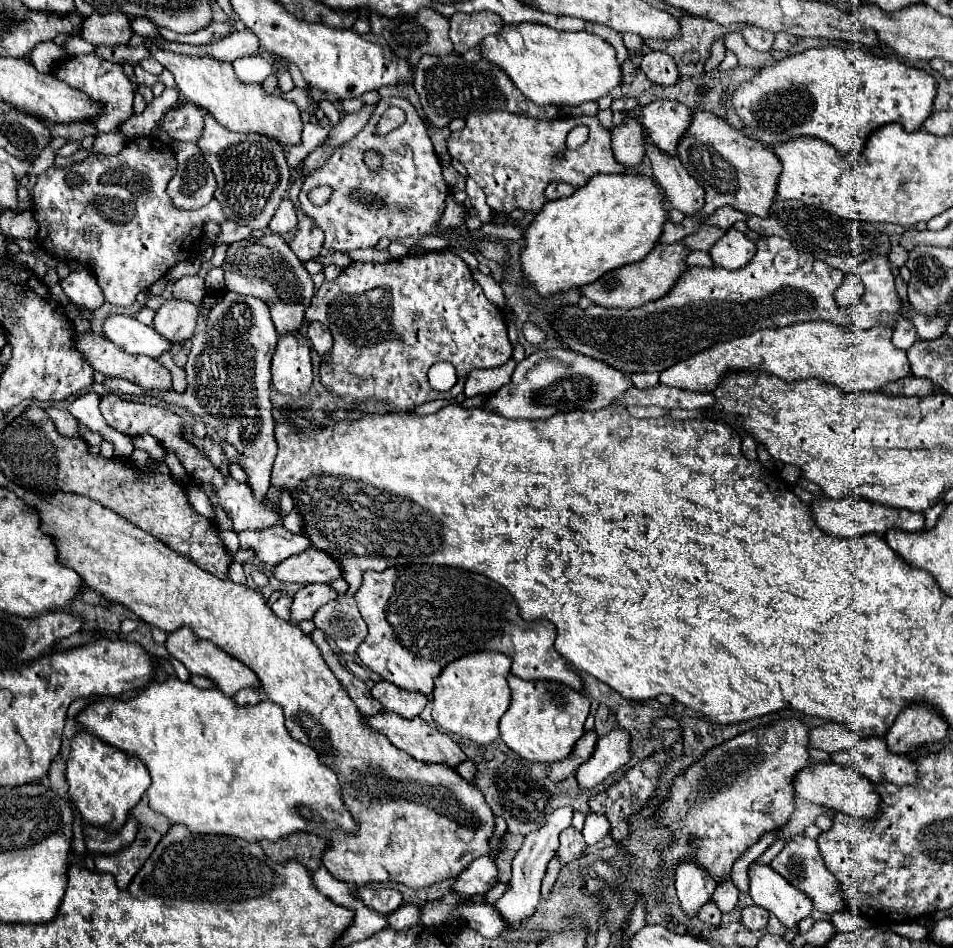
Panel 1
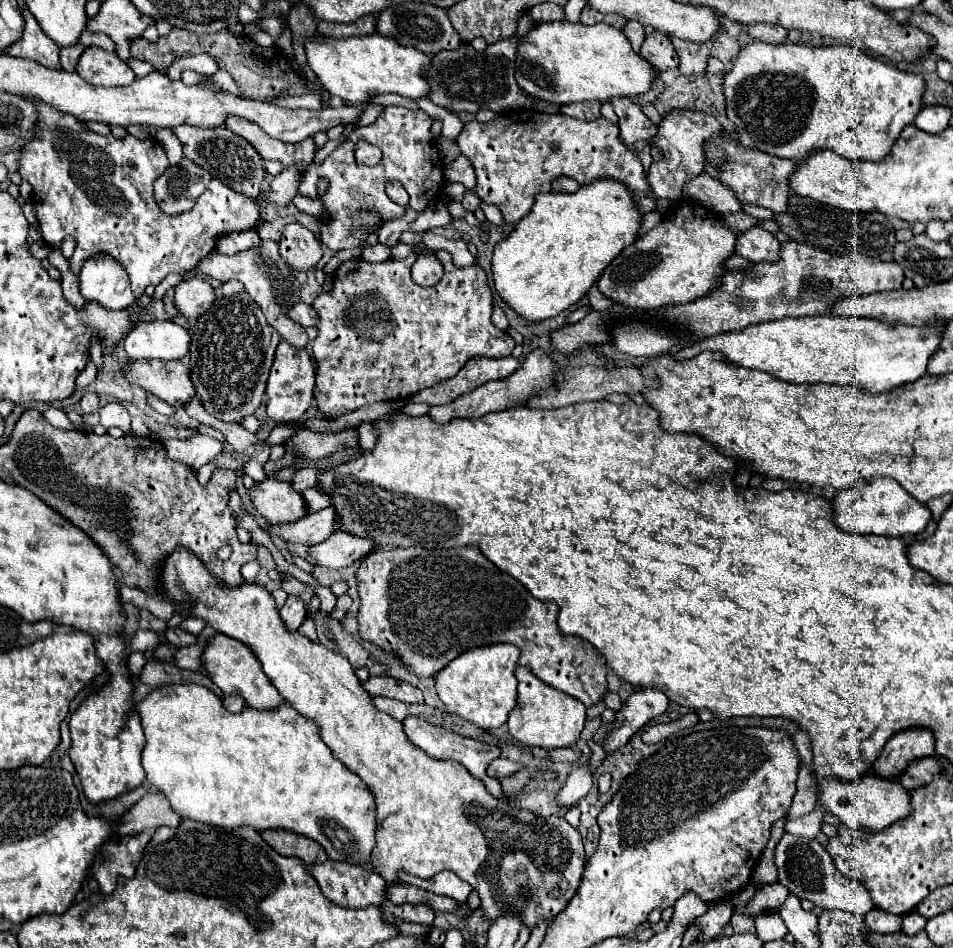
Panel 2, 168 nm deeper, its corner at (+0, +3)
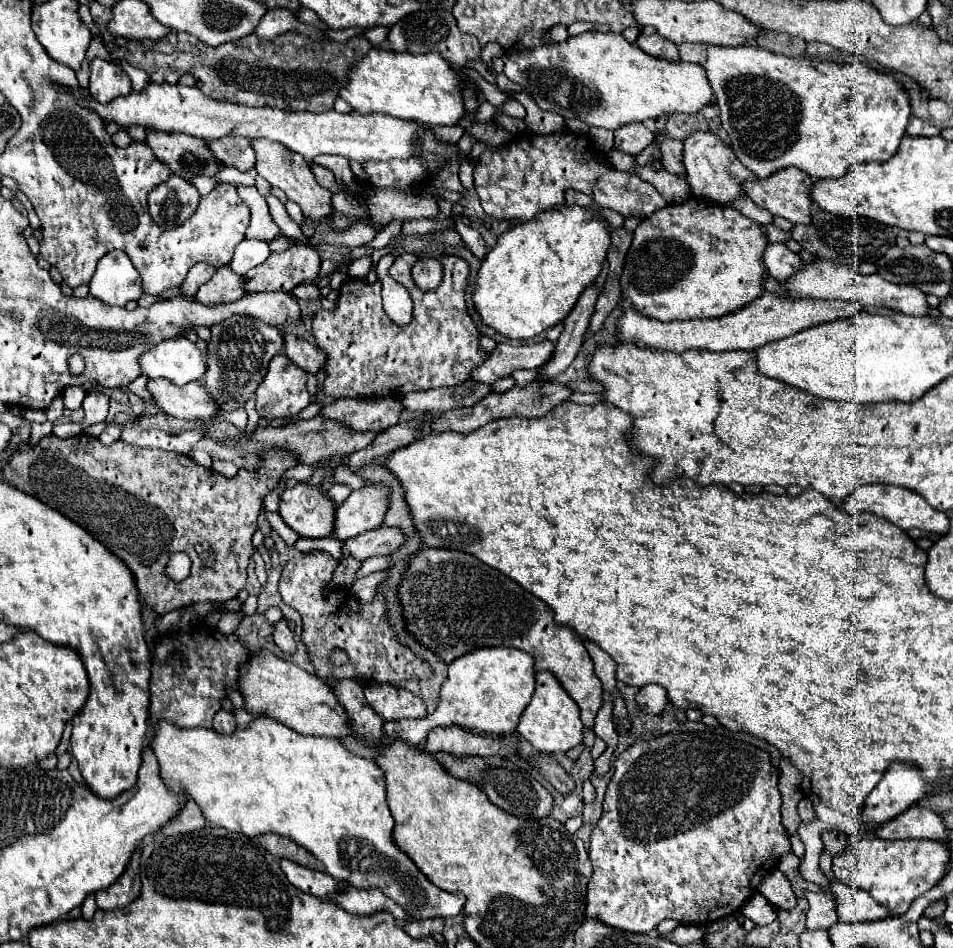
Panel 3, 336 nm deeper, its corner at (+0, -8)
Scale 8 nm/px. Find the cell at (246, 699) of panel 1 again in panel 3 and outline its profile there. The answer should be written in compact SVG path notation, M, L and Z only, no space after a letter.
M219 710L213 718L213 730L219 732L219 734L229 734L229 732L235 732L235 716L225 712L225 710Z

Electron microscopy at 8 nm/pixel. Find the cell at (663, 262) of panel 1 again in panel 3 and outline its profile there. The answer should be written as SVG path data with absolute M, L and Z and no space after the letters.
M693 196L685 204L665 206L649 218L641 220L633 232L633 244L625 258L621 286L633 308L647 318L661 322L719 318L747 306L765 292L763 278L767 268L763 264L763 252L767 244L769 238L759 222L743 216L733 206Z

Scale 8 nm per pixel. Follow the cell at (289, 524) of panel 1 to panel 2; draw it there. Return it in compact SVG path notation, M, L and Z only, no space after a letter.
M315 487L303 491L301 497L305 499L305 511L307 513L317 513L319 509L325 509L325 507L331 505L331 499L325 493L321 493L319 489L315 489Z

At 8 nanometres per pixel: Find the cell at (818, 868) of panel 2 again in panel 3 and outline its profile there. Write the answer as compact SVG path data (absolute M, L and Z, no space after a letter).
M831 882L829 888L837 900L839 920L843 922L871 922L891 916L891 912L883 916L883 904L877 904L865 890L855 890L841 882Z

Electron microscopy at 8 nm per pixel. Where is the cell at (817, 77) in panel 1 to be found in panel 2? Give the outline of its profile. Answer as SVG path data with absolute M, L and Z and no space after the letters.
M751 43L733 59L733 67L723 81L723 93L727 117L735 123L743 147L755 147L791 161L803 159L813 149L833 149L847 159L879 161L891 151L903 127L911 125L919 115L925 79L919 73L885 65L851 45L809 47L795 43Z

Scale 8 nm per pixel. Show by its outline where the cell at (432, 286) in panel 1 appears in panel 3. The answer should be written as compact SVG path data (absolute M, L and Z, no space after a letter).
M399 254L395 262L389 268L389 276L397 282L401 282L411 298L413 298L413 320L407 326L393 324L383 306L381 306L381 282L367 284L363 280L349 280L341 286L341 296L335 306L335 310L319 310L313 316L313 334L315 344L327 354L327 378L323 384L323 392L335 398L375 398L375 396L387 396L401 398L407 392L417 390L431 390L439 386L457 386L469 380L469 374L473 368L477 368L489 354L481 352L479 348L479 332L465 308L465 284L469 266L457 256L441 256L439 262L443 266L443 278L441 284L435 290L419 290L415 280L411 278L411 268L419 256L413 254Z

